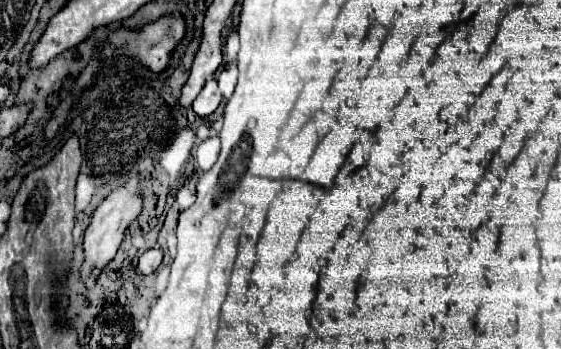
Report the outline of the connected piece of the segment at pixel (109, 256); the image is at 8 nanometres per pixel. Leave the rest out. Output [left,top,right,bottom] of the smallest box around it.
[82,185,142,287]

